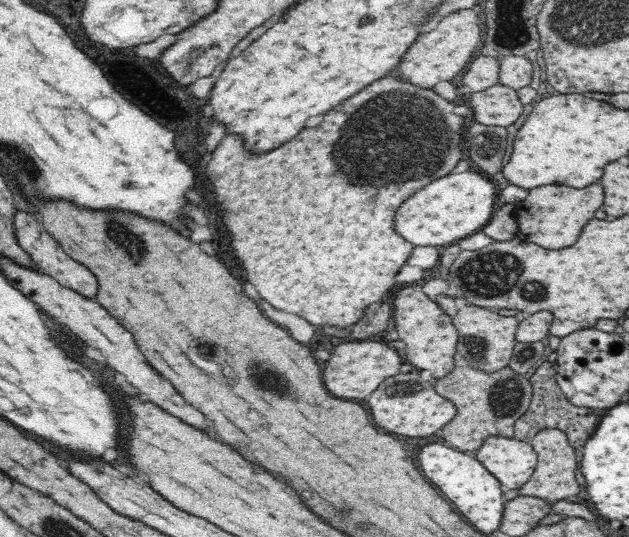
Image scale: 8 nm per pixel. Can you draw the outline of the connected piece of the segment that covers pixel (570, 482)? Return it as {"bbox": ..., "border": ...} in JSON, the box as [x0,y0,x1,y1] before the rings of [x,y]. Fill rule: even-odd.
{"bbox":[519,428,580,502],"border":[[[555,428],[539,430],[535,437],[531,438],[530,443],[537,452],[538,463],[533,476],[519,488],[519,496],[531,496],[556,502],[579,494],[580,486],[575,478],[578,466],[575,460],[575,449],[572,448],[567,434]]]}

